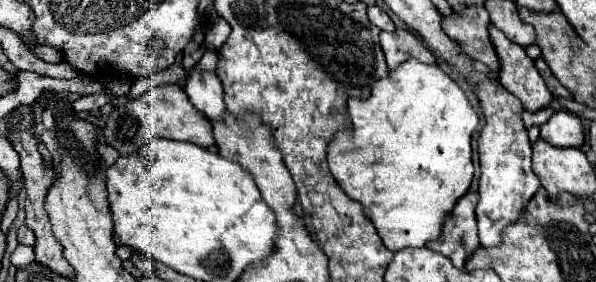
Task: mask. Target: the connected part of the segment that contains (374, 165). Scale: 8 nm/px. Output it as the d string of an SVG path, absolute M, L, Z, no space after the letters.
M415 58L399 64L393 72L373 84L367 100L351 98L347 112L353 128L339 132L329 146L329 170L343 192L361 202L365 214L375 224L383 244L397 252L401 248L421 248L441 234L443 218L455 202L469 190L473 180L471 136L479 124L479 114L465 92L437 64L423 64Z

